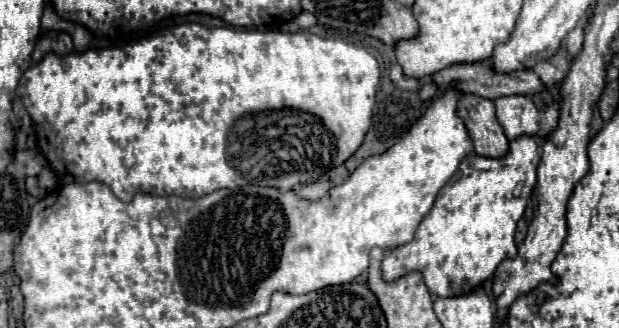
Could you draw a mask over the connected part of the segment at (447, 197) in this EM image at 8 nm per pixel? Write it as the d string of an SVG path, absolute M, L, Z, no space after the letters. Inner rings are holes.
M520 136L510 142L504 158L468 156L438 192L432 210L422 218L414 240L390 250L382 260L382 276L394 282L408 272L420 272L432 296L470 292L494 276L498 264L518 254L514 232L536 184L540 138Z

